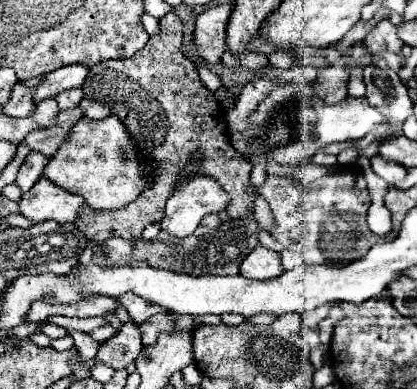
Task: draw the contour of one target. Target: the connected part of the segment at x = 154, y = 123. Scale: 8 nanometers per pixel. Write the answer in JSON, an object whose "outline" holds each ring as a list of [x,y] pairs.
{"outline":[[[166,13],[160,19],[160,31],[148,39],[148,43],[144,45],[144,49],[140,49],[136,55],[132,57],[124,57],[124,59],[108,59],[104,63],[98,63],[96,67],[90,69],[88,79],[84,81],[82,87],[84,95],[88,99],[94,99],[102,105],[110,105],[116,115],[124,121],[126,129],[130,131],[132,139],[136,141],[136,145],[140,147],[142,153],[148,153],[150,157],[154,157],[152,165],[156,167],[156,173],[152,177],[152,185],[150,189],[146,189],[134,203],[130,203],[128,207],[116,209],[116,211],[92,211],[88,205],[80,207],[80,217],[76,219],[76,227],[92,241],[102,243],[108,237],[140,237],[144,227],[154,223],[154,221],[162,221],[164,217],[164,203],[168,199],[168,195],[172,195],[172,191],[176,191],[176,187],[180,183],[176,183],[178,173],[192,161],[192,153],[198,149],[202,153],[202,175],[212,175],[216,181],[220,181],[220,185],[228,191],[230,195],[230,205],[228,205],[228,215],[230,217],[242,217],[252,213],[254,209],[254,195],[258,193],[252,185],[250,185],[250,163],[240,157],[234,147],[228,141],[226,135],[226,119],[224,119],[224,109],[220,107],[220,103],[216,101],[214,93],[208,91],[196,71],[196,65],[184,57],[182,53],[182,21],[174,15],[174,13]]]}

